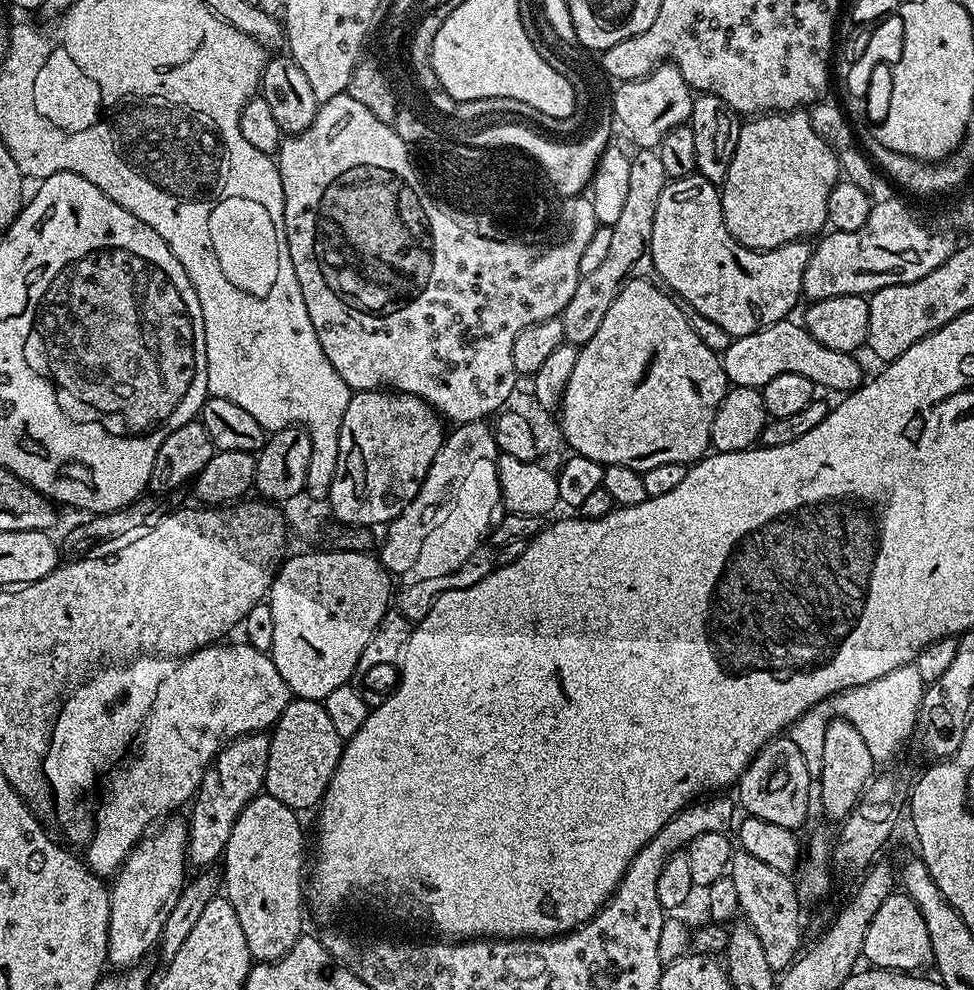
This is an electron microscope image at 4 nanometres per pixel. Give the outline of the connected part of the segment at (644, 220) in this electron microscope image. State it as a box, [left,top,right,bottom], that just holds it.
[558,148,669,346]

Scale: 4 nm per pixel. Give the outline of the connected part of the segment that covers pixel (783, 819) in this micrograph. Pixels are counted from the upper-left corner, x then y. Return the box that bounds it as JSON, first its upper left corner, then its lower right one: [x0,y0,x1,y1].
[738,734,814,830]

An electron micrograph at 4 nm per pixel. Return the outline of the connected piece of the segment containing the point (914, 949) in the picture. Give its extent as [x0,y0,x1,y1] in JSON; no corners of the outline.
[863,894,932,973]

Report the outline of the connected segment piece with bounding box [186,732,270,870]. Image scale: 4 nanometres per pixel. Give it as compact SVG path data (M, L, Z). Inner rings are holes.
M251 732L249 736L228 741L212 759L191 801L192 813L186 816L189 865L196 867L197 864L197 869L204 870L223 857L226 842L230 842L230 830L234 830L238 816L255 796L261 795L269 754L268 736L264 732Z

